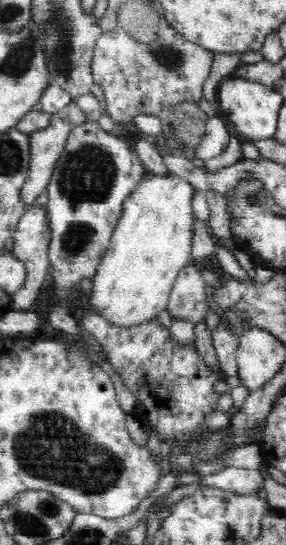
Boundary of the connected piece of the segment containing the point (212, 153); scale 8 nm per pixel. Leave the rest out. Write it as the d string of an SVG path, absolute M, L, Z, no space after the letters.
M208 117L205 120L205 133L202 140L195 148L197 159L208 161L219 156L229 144L229 130L219 117Z

